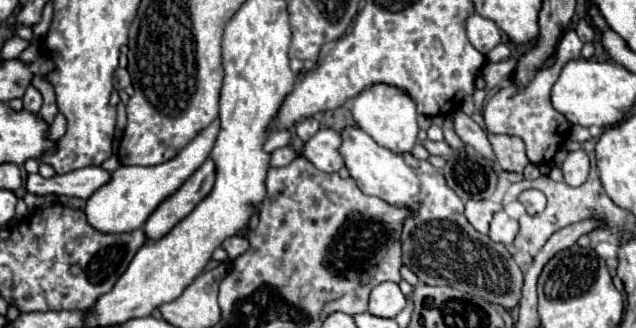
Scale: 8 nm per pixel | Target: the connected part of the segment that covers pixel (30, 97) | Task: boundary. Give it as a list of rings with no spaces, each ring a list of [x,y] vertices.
[[[29,85],[23,95],[23,107],[31,113],[37,113],[41,109],[41,93],[37,93],[37,89],[33,85]]]

